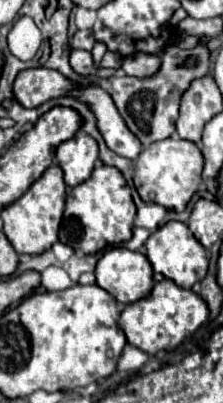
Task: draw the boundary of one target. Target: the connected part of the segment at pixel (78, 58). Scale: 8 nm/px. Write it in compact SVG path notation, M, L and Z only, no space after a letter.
M72 50L72 54L70 54L70 66L72 66L78 74L82 74L82 76L92 74L92 72L94 72L92 52L88 52L88 50Z

